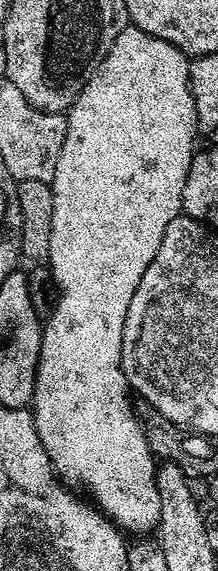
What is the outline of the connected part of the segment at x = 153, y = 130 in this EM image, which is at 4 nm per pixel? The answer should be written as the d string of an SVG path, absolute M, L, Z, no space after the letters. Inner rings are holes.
M131 25L124 27L122 33L118 33L118 37L114 37L114 45L110 45L106 57L100 62L98 69L90 77L90 81L86 81L82 93L66 112L68 121L66 141L62 141L62 153L58 153L58 165L54 165L54 177L50 184L54 197L54 221L50 221L50 257L47 266L51 270L58 298L56 306L42 323L40 356L38 357L36 384L30 410L34 417L34 425L38 429L38 438L42 440L42 449L46 449L56 474L69 488L85 487L89 495L87 498L124 533L129 533L128 531L151 532L159 523L162 513L162 501L158 498L158 485L156 484L158 460L152 454L150 445L144 436L144 427L136 417L134 399L130 394L126 373L122 369L122 329L126 325L126 309L130 309L130 301L134 298L134 289L138 289L138 281L142 281L142 273L146 273L150 261L154 261L154 253L158 253L158 245L162 245L166 225L170 225L170 221L174 221L174 217L182 214L182 189L186 185L192 157L198 147L194 97L188 84L189 62L189 56L181 53L174 45L170 45L170 41L150 37L150 33L142 33L142 29Z

